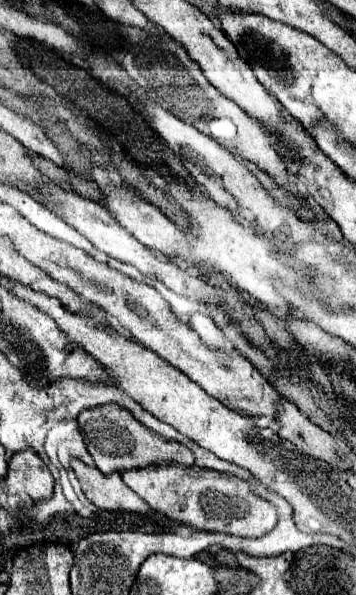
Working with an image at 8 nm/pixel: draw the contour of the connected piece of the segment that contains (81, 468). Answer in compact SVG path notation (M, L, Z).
M80 459L70 461L84 495L104 511L132 511L132 513L148 513L150 507L122 481L120 473L104 475L96 467L82 463Z

